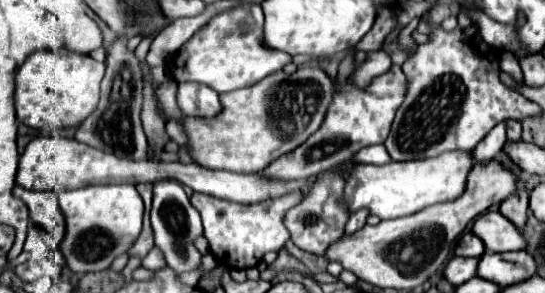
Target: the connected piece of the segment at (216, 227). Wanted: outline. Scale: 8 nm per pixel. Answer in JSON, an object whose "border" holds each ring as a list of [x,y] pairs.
{"border":[[[194,193],[190,201],[202,215],[204,237],[208,239],[210,251],[216,257],[216,261],[226,265],[228,269],[250,269],[258,265],[264,253],[280,251],[284,243],[290,239],[288,229],[284,229],[284,223],[282,223],[284,213],[292,205],[298,205],[300,199],[302,195],[292,193],[288,197],[278,197],[278,199],[262,201],[256,205],[240,205],[240,203],[216,199],[212,195]]]}

